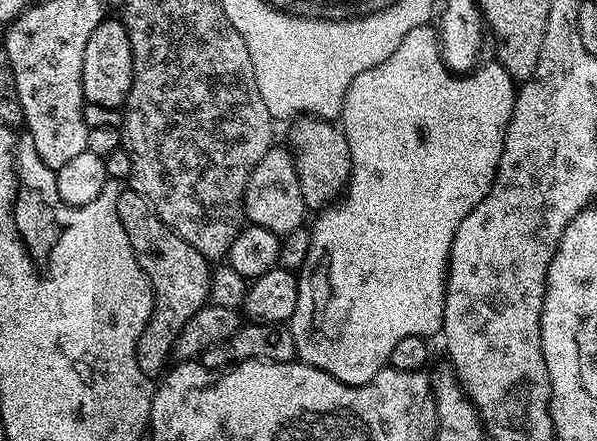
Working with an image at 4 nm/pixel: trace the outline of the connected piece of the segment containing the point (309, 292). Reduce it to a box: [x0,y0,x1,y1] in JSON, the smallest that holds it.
[290,25,517,387]

